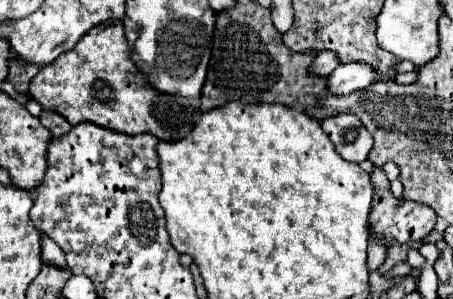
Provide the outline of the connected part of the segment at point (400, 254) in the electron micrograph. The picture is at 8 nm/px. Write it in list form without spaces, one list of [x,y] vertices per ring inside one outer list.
[[[416,242],[416,244],[412,244],[412,246],[406,246],[406,244],[390,244],[390,248],[388,248],[388,258],[386,258],[386,262],[380,266],[380,274],[386,274],[396,262],[402,262],[402,260],[406,260],[406,252],[410,250],[410,248],[418,248],[420,246],[420,242]]]

